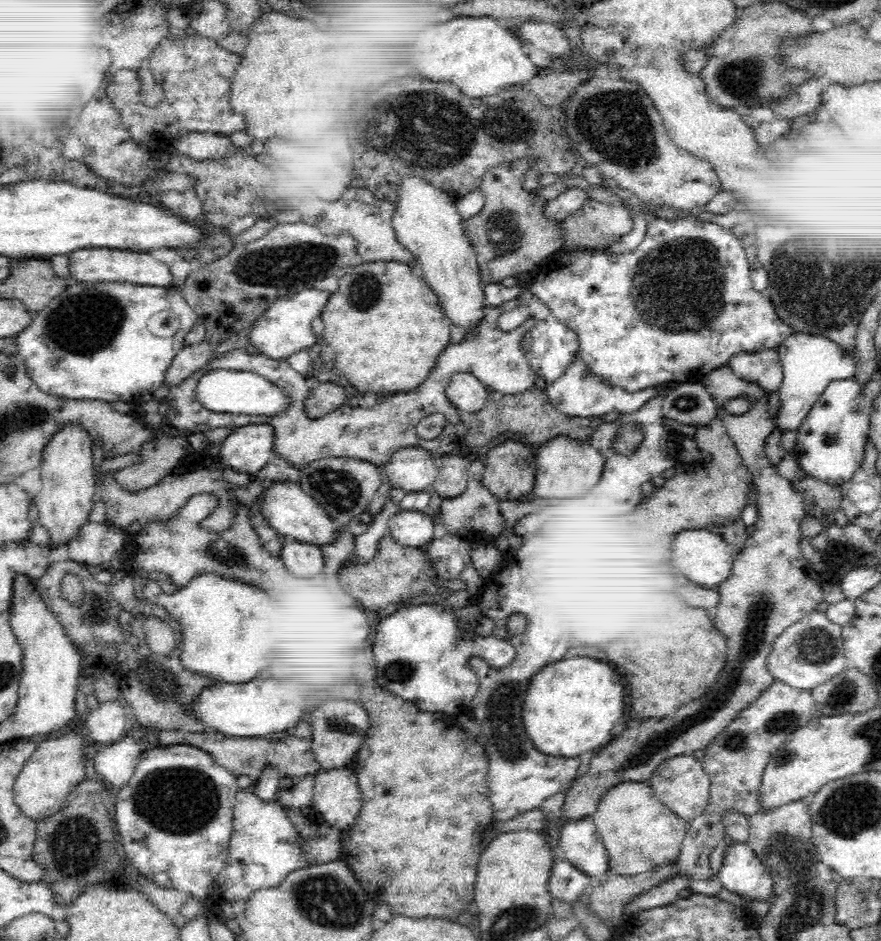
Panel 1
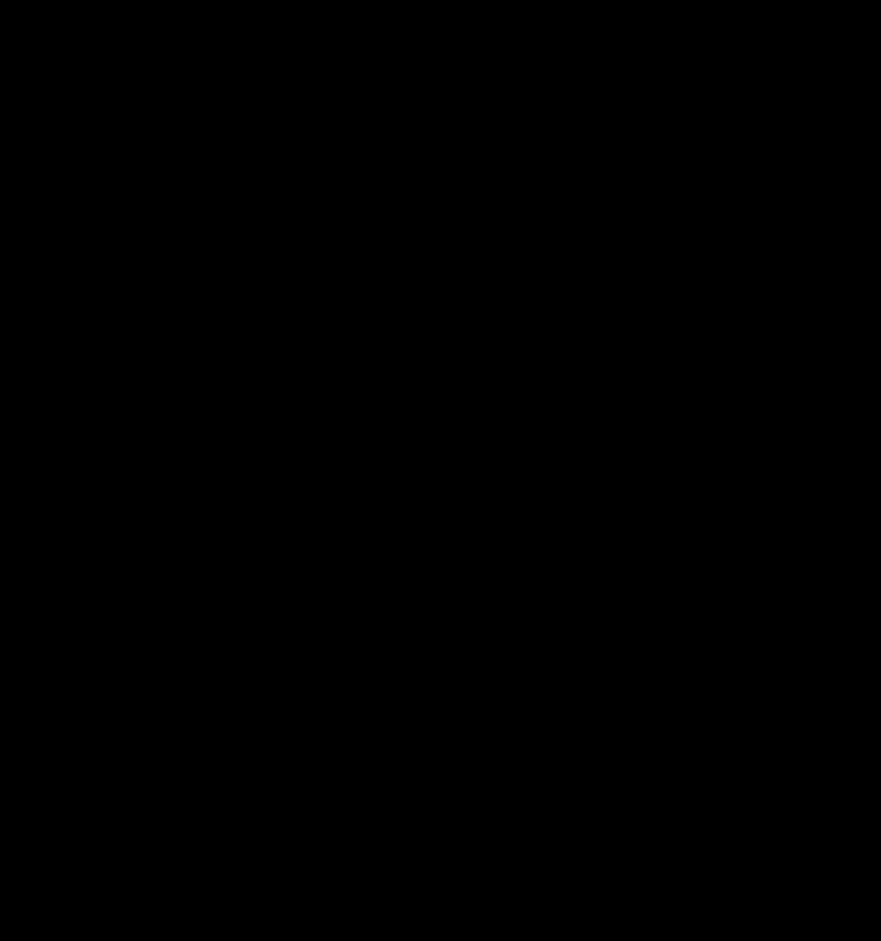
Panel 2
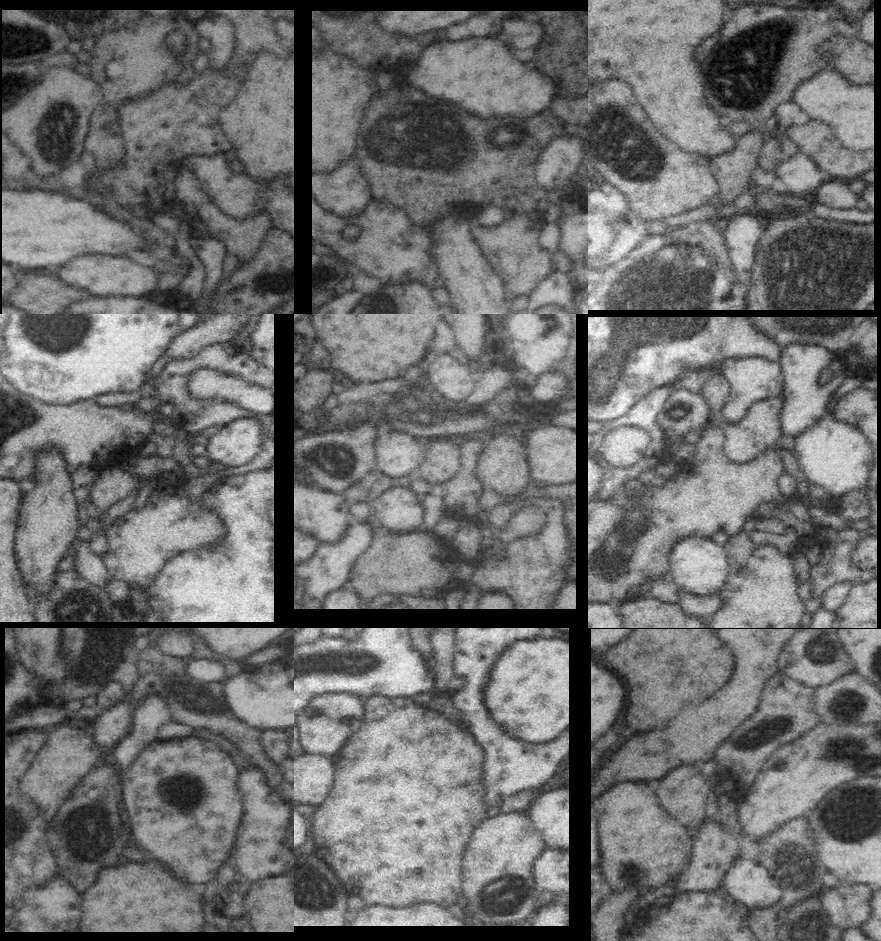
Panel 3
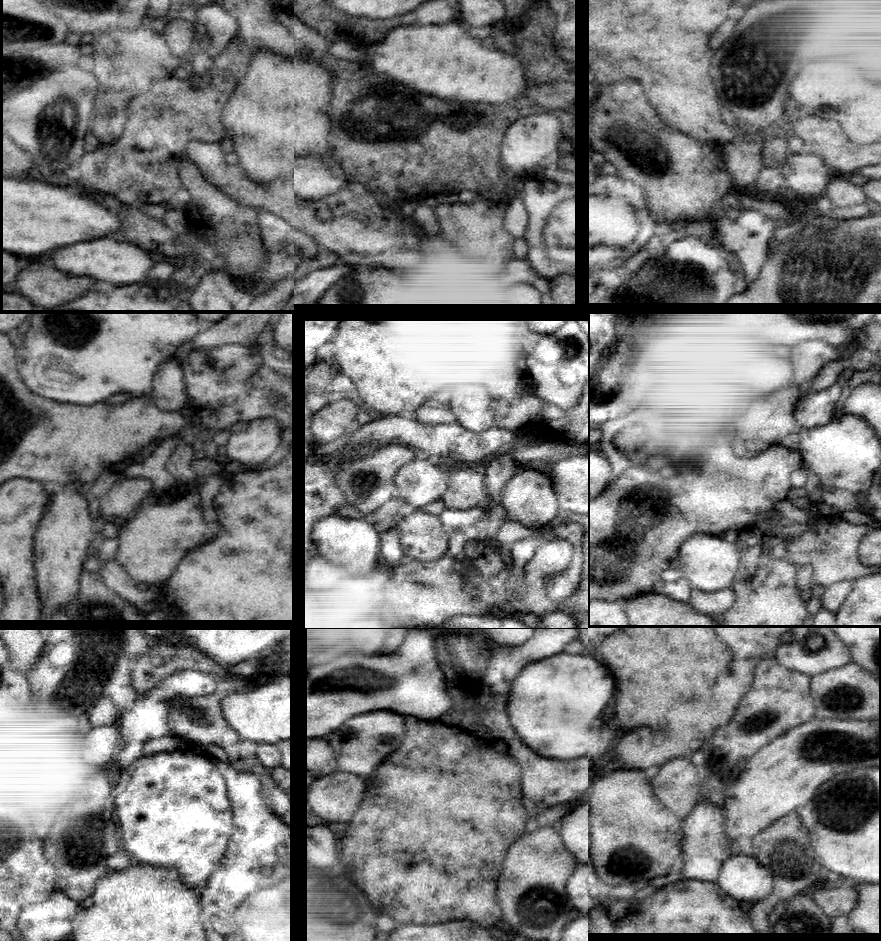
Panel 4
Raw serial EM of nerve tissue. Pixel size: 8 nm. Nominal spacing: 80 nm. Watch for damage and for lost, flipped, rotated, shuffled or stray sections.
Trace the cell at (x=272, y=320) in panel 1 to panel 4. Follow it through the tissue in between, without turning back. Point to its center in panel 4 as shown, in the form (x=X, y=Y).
(x=320, y=326)

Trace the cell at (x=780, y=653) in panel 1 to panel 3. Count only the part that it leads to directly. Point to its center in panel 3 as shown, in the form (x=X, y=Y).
(x=812, y=657)

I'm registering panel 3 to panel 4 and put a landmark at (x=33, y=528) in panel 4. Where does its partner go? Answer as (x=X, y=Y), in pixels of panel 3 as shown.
(x=16, y=529)

